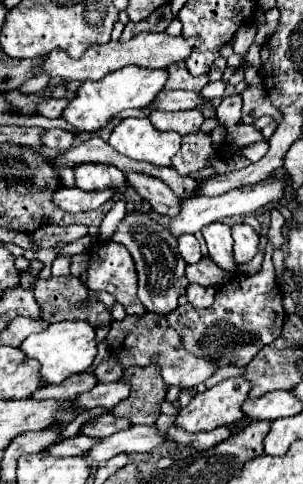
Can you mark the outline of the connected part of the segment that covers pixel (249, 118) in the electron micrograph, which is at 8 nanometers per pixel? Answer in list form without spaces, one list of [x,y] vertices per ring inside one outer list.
[[[262,84],[248,86],[242,92],[242,98],[244,98],[244,106],[242,106],[242,122],[244,124],[252,124],[260,116],[271,116],[274,119],[276,118],[277,123],[281,122],[282,114],[268,100]]]

